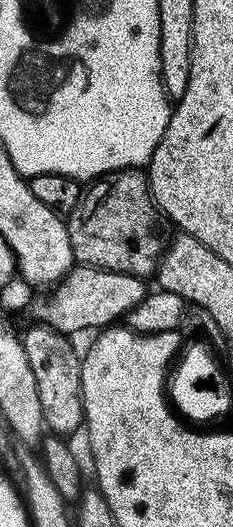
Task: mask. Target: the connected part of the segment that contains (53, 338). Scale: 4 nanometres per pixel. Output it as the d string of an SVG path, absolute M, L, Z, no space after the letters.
M36 322L33 328L22 332L22 350L26 350L26 362L34 373L34 383L38 385L38 398L42 402L42 418L49 433L71 437L71 432L81 431L84 424L84 399L82 398L82 359L76 353L72 340L67 335L51 328L46 323Z

